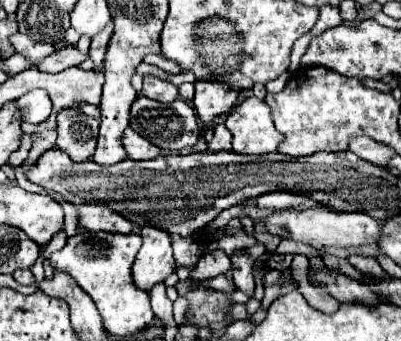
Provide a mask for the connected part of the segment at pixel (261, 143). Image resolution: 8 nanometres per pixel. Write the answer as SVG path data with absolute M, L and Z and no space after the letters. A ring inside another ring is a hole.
M255 96L239 102L225 124L233 134L233 152L237 154L267 154L283 142L283 134L273 126L269 106Z

